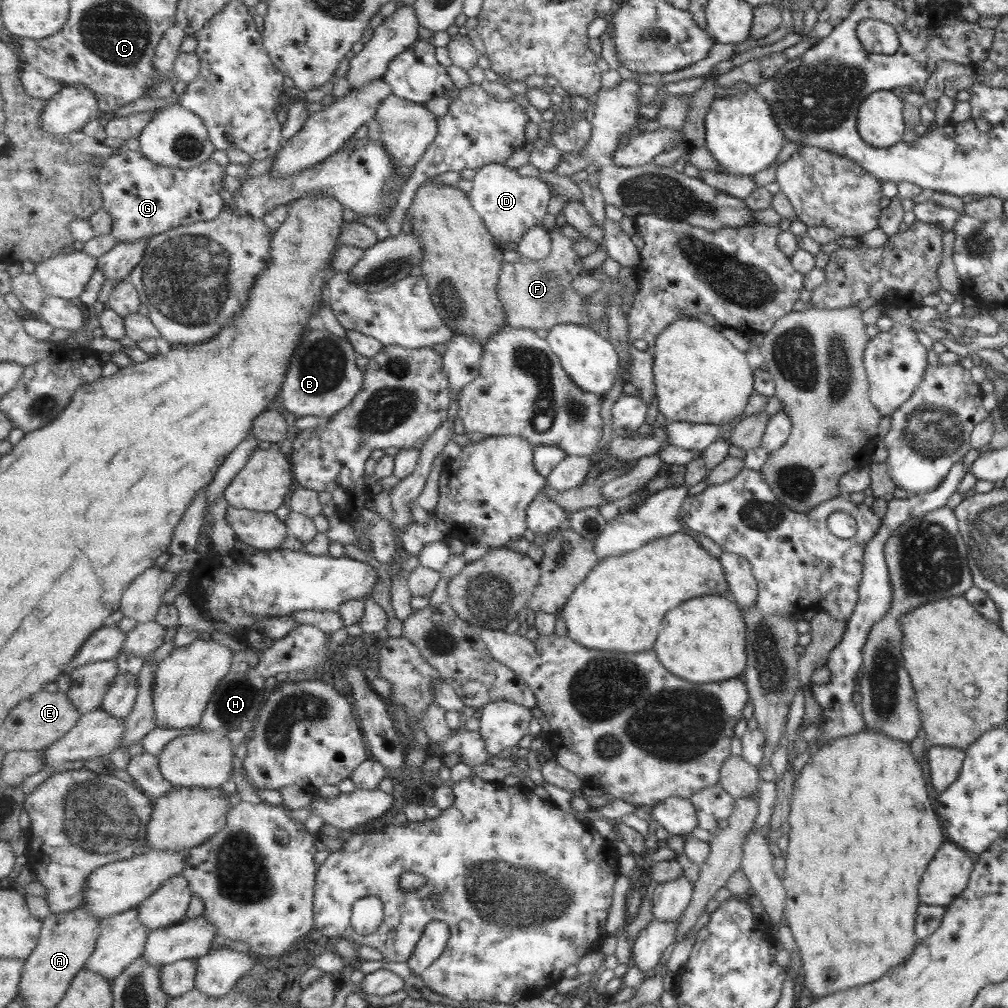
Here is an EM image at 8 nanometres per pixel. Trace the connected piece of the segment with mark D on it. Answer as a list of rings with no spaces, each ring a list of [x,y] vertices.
[[[490,163],[478,170],[471,191],[473,205],[489,225],[499,244],[520,244],[528,230],[543,226],[555,193],[548,182],[539,177],[521,176],[516,169],[500,163]]]

